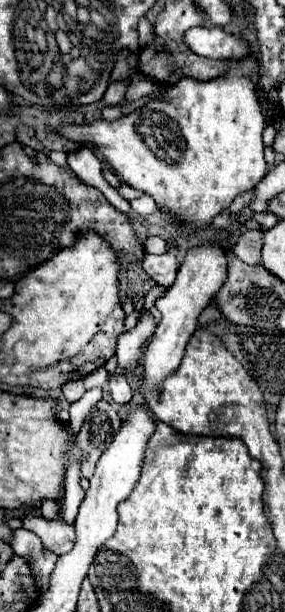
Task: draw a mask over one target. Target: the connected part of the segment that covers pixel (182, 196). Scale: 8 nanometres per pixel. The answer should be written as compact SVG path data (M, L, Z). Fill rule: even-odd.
M247 55L243 59L231 59L225 75L219 75L211 81L197 81L193 77L183 77L179 83L167 87L165 99L149 101L147 105L115 121L97 119L83 123L61 123L59 135L75 139L79 147L91 145L95 153L107 159L107 163L117 171L121 181L125 181L133 189L141 189L147 195L151 195L163 211L177 215L185 223L187 231L195 231L197 227L209 225L215 215L229 209L231 201L241 191L253 189L267 173L267 163L263 159L265 115L257 97L257 81L253 79L259 75L261 75L261 65L255 55ZM141 117L151 117L149 125L151 133L155 133L155 139L167 139L167 159L157 157L143 143L143 137L139 133Z

